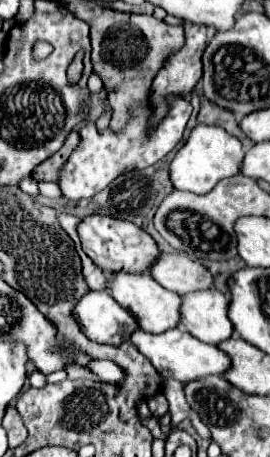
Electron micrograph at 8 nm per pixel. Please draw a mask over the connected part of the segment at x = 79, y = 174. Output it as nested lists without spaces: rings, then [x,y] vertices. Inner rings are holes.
[[[169,97],[169,101],[171,101],[171,111],[169,111],[167,119],[163,119],[163,123],[159,127],[155,127],[153,131],[147,131],[147,119],[151,115],[151,107],[143,107],[143,105],[133,107],[133,117],[121,135],[115,135],[109,129],[99,135],[95,129],[95,123],[89,121],[79,131],[81,133],[79,147],[73,151],[71,159],[63,167],[63,173],[59,179],[59,187],[61,187],[63,195],[67,199],[93,197],[123,171],[149,167],[151,163],[157,163],[159,159],[163,159],[171,149],[175,149],[177,143],[183,139],[185,125],[191,117],[191,105],[189,105],[189,101],[175,99],[175,97]]]

